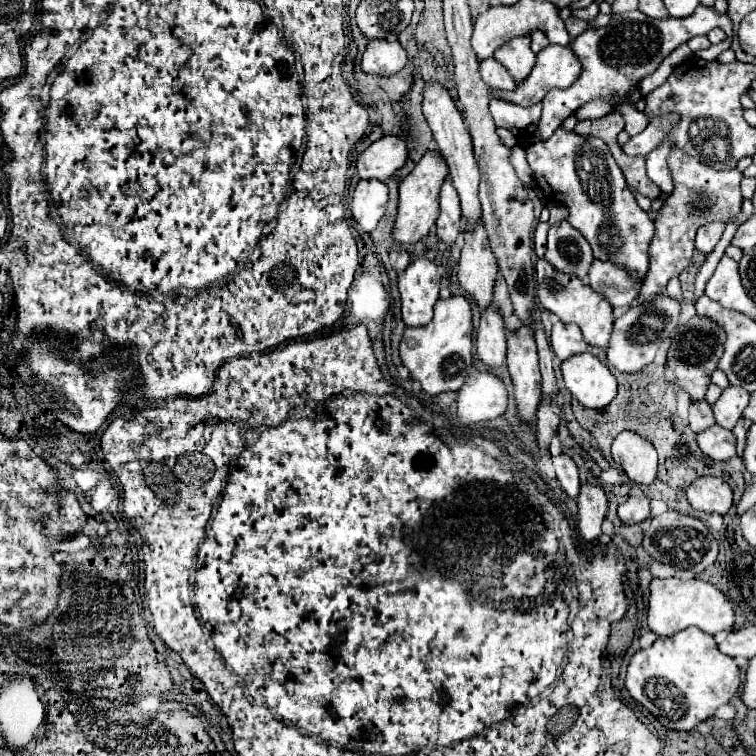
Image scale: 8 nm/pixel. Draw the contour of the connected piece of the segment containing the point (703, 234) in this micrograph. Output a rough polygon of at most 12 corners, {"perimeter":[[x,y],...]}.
{"perimeter":[[710,223],[696,235],[696,249],[710,255],[724,233],[724,223]]}

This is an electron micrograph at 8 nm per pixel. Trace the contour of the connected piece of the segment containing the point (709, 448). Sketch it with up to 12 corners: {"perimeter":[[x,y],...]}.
{"perimeter":[[712,425],[696,435],[704,455],[728,461],[736,455],[732,431]]}

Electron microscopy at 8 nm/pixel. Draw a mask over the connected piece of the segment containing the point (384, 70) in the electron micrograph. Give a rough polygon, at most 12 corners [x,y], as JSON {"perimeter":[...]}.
{"perimeter":[[374,39],[364,51],[362,69],[394,75],[406,65],[398,41]]}

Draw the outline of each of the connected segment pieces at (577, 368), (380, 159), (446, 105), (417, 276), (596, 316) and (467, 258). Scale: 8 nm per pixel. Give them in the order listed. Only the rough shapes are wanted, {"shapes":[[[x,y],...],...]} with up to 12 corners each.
{"shapes":[[[588,351],[562,361],[568,391],[584,407],[616,397],[616,377]],[[386,135],[358,157],[360,179],[392,177],[408,159],[406,143]],[[426,83],[422,111],[448,163],[462,215],[480,215],[472,137],[448,89]],[[416,257],[398,277],[402,319],[422,327],[438,301],[438,265]],[[536,263],[538,299],[588,345],[608,347],[612,305],[576,275]],[[482,223],[464,233],[462,289],[488,307],[498,275]]]}

